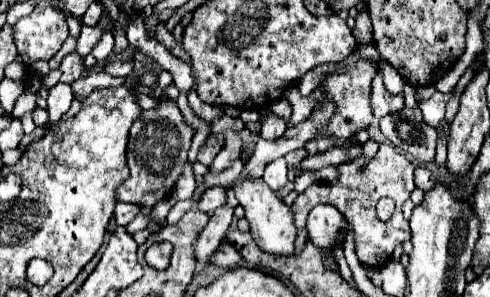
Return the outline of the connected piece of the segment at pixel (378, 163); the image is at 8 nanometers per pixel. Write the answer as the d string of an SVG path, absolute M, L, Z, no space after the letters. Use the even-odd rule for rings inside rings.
M381 143L379 151L373 159L353 159L349 163L339 165L339 181L335 183L327 183L327 181L317 181L311 187L307 187L303 193L299 193L299 197L295 199L295 203L291 205L293 209L293 219L295 219L295 227L297 227L297 239L295 239L295 255L301 253L305 241L307 241L307 229L305 229L305 219L309 215L309 211L317 205L317 203L331 203L335 205L345 219L353 225L355 229L355 247L357 247L357 257L361 263L369 265L369 267L381 267L387 263L387 259L391 257L393 249L397 245L403 245L405 241L411 239L411 229L409 229L409 221L403 217L401 205L409 199L411 191L415 189L413 183L413 169L415 165L401 153L397 153L397 149L389 143ZM381 197L391 197L395 199L397 211L395 215L383 223L377 219L375 215L375 205Z

